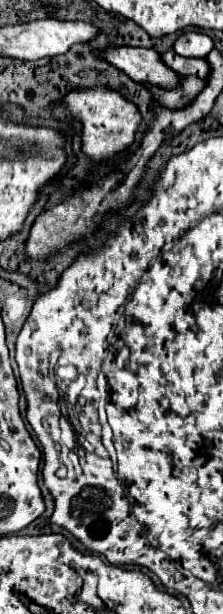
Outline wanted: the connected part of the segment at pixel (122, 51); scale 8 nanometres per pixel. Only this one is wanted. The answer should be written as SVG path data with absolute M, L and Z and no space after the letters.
M106 48L100 52L102 60L124 72L136 82L150 82L162 88L176 88L180 76L162 66L162 58L158 58L156 50L150 48Z

